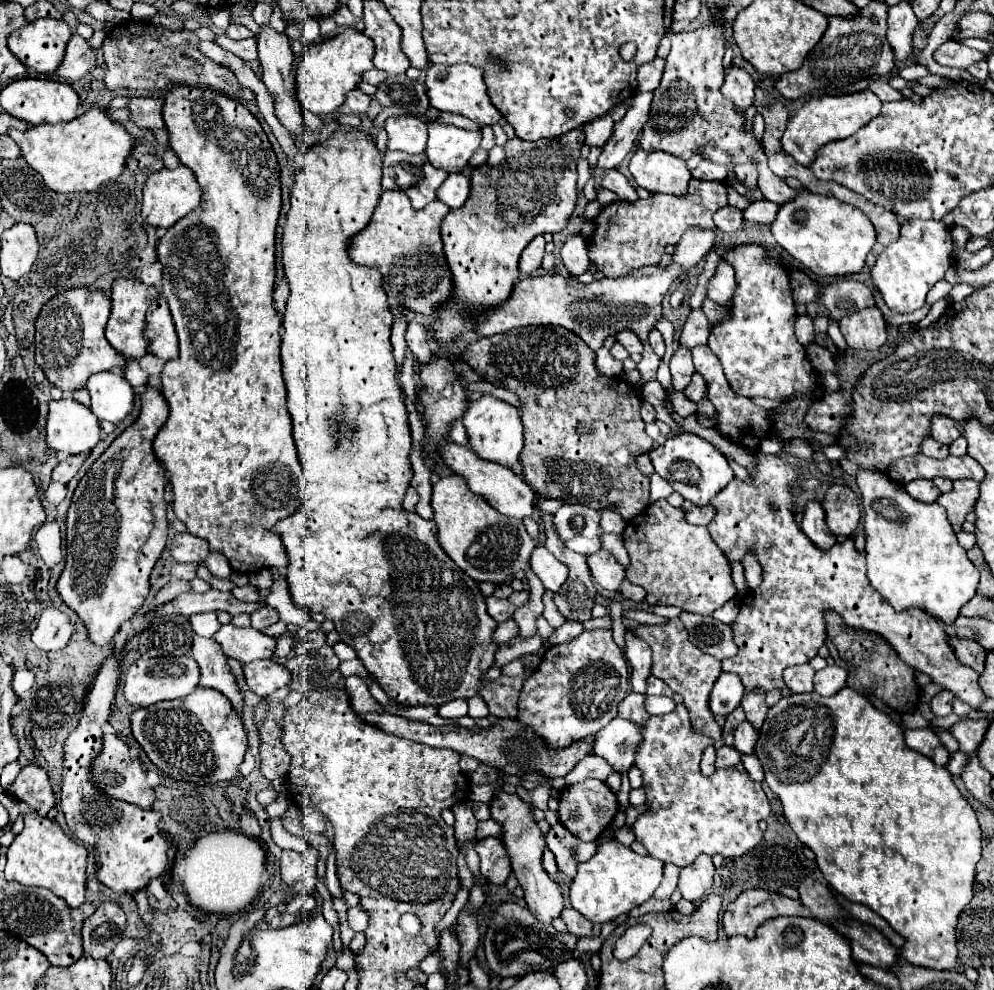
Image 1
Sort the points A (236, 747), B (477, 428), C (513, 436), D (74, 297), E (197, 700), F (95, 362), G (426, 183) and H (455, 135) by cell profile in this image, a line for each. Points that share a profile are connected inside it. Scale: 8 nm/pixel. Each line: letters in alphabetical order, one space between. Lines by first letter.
A E
B C
D F
G
H

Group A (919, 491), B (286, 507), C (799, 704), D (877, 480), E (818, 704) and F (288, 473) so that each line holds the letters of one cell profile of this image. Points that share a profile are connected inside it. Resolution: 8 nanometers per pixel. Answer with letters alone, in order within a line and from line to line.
A
B F
C E
D

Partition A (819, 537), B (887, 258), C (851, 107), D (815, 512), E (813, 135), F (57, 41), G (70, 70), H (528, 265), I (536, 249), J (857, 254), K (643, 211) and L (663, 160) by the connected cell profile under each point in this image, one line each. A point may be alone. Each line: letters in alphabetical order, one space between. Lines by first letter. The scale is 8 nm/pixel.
A D
B
C E
F
G
H I
J
K
L

